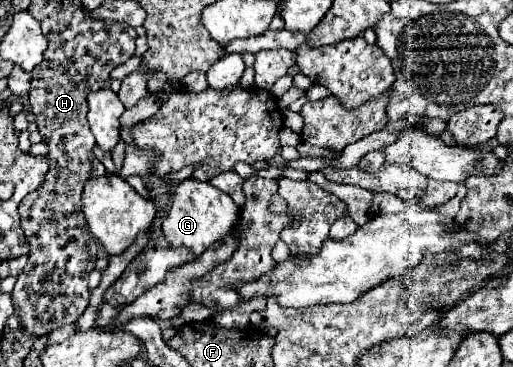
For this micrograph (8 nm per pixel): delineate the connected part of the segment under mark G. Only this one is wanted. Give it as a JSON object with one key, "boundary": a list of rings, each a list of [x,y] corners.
{"boundary":[[[188,178],[174,188],[168,214],[164,216],[162,222],[162,232],[170,248],[184,246],[194,256],[198,256],[232,230],[232,226],[236,224],[236,216],[238,216],[238,206],[224,192],[214,188],[210,182]]]}

